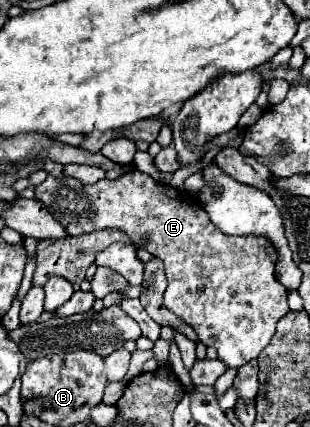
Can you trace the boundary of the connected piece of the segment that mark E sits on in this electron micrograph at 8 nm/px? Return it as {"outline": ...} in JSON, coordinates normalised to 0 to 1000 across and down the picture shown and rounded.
{"outline":[[[419,398],[374,422],[323,422],[316,431],[271,436],[245,417],[219,412],[155,412],[116,440],[116,464],[168,496],[168,506],[206,529],[219,553],[258,553],[310,539],[394,539],[413,548],[439,585],[477,585],[490,600],[529,614],[529,637],[542,651],[542,674],[529,684],[529,717],[606,754],[652,806],[690,810],[703,820],[710,843],[729,857],[774,862],[806,843],[832,838],[832,829],[871,806],[890,754],[935,731],[923,707],[923,674],[890,656],[890,585],[852,553],[781,553],[755,557],[710,543],[677,515],[658,487],[632,478],[626,459],[606,459],[587,445],[568,445],[542,431],[510,431],[477,407],[445,398]]]}

